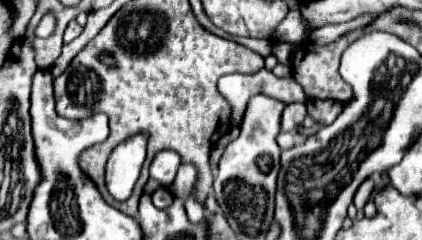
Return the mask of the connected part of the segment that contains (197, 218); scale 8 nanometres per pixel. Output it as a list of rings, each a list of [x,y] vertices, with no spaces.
[[[188,197],[184,205],[186,205],[186,213],[188,213],[190,223],[200,223],[204,219],[204,207],[194,197]]]

